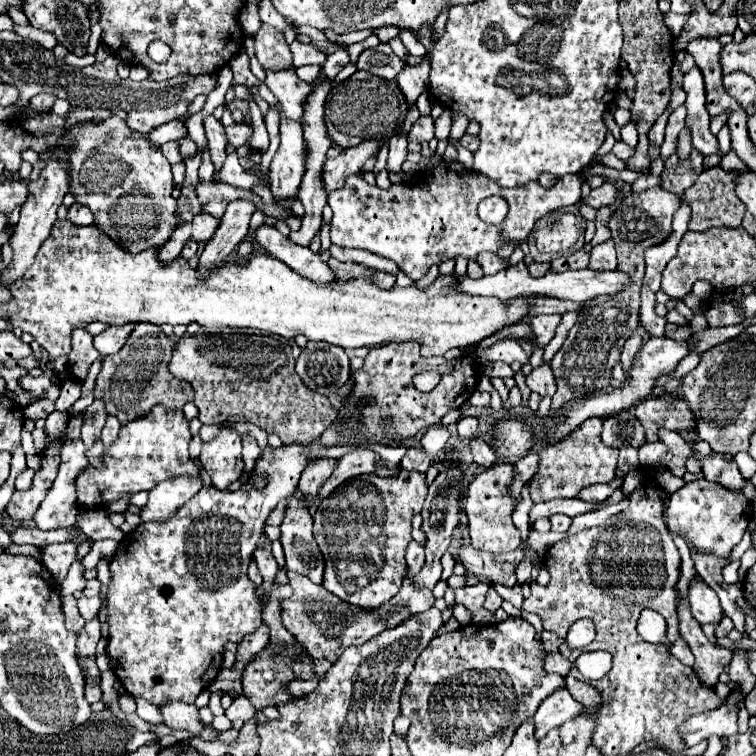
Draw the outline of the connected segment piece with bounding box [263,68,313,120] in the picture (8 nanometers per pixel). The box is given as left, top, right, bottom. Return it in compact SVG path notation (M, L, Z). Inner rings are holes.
M293 68L269 72L265 70L265 86L275 94L275 98L281 102L283 112L291 120L301 118L301 100L313 90L311 84L299 80Z

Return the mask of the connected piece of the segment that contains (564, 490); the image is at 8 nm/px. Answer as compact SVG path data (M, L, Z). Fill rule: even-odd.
M589 418L567 440L539 450L539 466L529 484L533 504L555 500L555 498L575 498L587 486L609 482L615 478L619 450L609 448L601 442L601 428L603 428L603 420Z

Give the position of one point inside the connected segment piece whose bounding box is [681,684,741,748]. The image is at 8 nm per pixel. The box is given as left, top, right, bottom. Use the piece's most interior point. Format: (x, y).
(723, 721)

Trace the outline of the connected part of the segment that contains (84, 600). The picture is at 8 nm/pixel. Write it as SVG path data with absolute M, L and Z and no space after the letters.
M81 597L78 599L77 606L83 619L88 622L98 615L101 608L101 600L99 597Z

